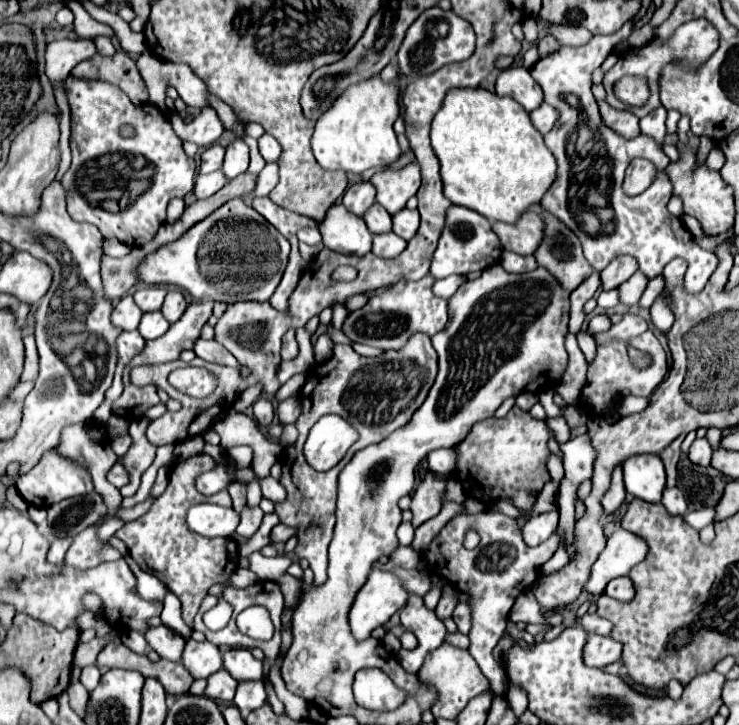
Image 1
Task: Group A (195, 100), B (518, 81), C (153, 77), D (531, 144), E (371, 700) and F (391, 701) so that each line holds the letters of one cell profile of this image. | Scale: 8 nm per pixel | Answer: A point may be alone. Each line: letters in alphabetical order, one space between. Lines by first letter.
A C
B
D
E F

